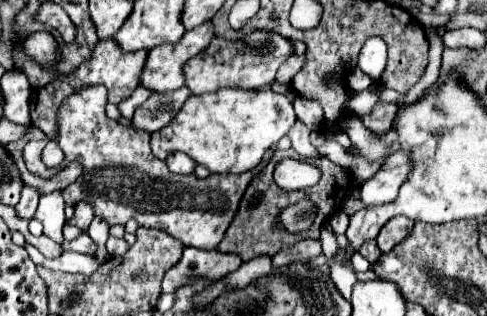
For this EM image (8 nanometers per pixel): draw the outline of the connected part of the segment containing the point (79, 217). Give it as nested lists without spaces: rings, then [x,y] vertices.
[[[79,202],[79,204],[75,206],[75,216],[73,216],[67,224],[75,224],[75,226],[79,226],[79,228],[85,232],[85,230],[89,228],[91,220],[93,220],[93,208],[87,206],[85,202]]]

